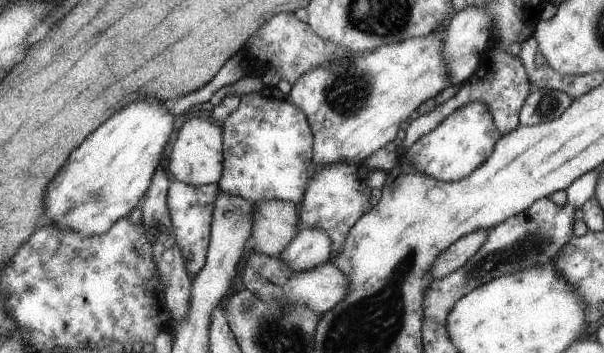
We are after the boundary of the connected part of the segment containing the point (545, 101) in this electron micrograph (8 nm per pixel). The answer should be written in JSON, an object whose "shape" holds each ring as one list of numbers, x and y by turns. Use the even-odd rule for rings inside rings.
{"shape":[[534,89,521,109,521,126,534,126,557,118,573,102,573,99,558,90]]}

